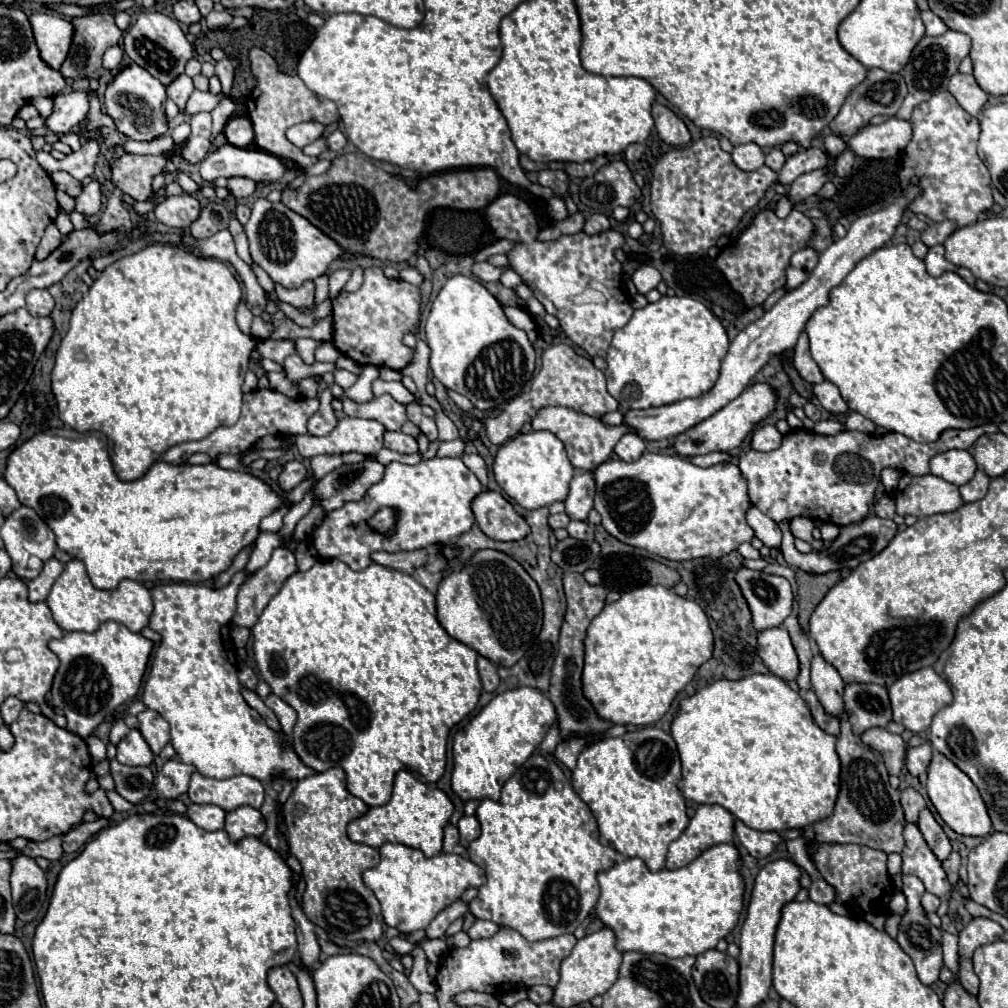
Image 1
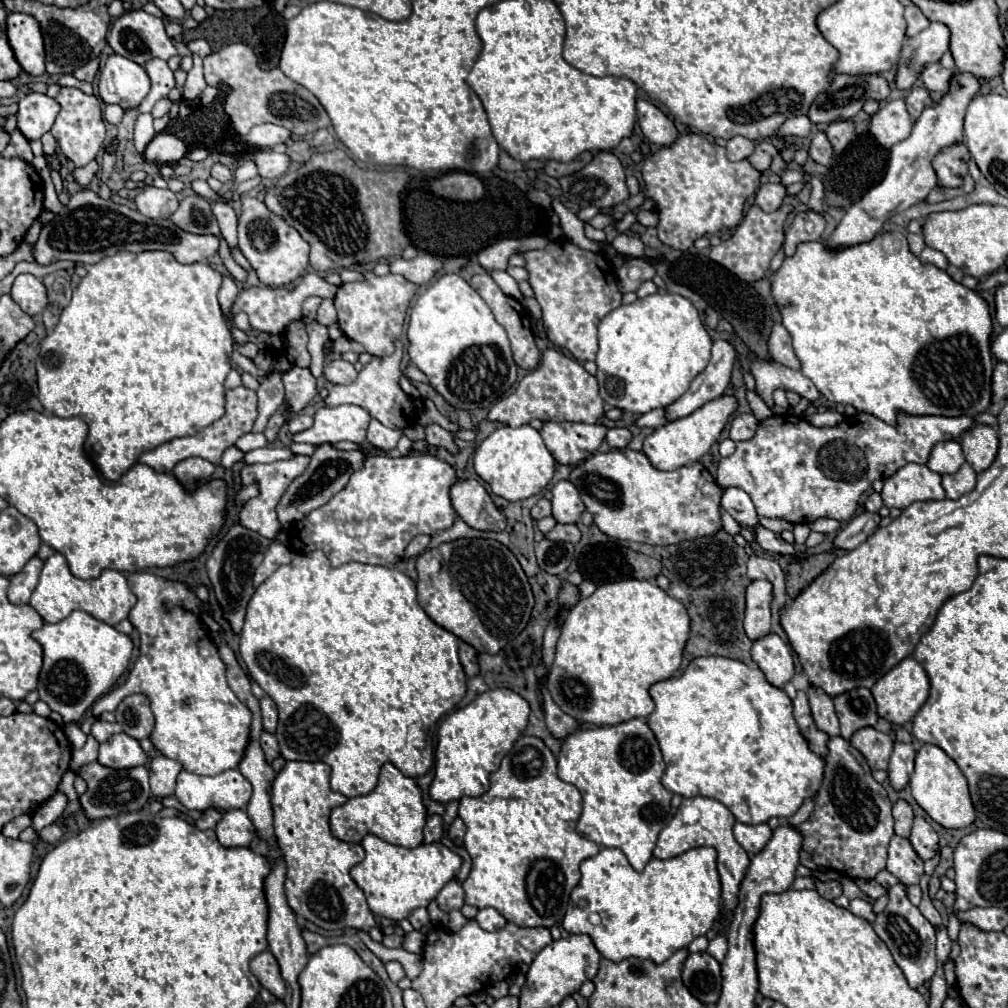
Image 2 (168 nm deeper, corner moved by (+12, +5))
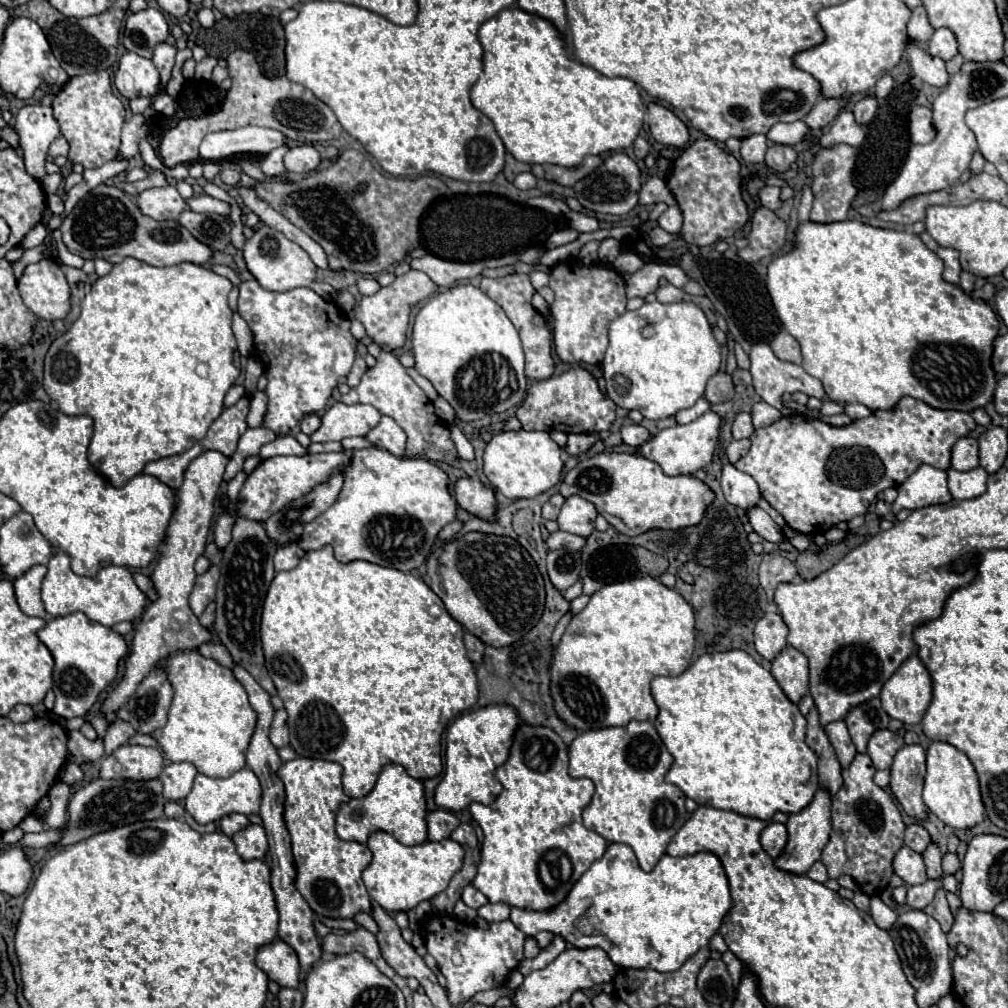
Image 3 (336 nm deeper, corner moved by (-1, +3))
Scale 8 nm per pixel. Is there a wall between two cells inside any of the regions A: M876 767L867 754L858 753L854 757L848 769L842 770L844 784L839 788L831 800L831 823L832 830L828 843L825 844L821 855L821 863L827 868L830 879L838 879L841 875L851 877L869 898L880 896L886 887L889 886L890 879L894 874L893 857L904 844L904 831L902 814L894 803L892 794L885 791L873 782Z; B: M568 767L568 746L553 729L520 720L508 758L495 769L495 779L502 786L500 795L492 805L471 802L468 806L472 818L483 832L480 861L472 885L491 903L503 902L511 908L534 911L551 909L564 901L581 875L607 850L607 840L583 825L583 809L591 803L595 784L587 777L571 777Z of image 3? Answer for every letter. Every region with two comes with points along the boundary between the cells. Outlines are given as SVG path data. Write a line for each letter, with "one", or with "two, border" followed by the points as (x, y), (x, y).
A: one
B: one

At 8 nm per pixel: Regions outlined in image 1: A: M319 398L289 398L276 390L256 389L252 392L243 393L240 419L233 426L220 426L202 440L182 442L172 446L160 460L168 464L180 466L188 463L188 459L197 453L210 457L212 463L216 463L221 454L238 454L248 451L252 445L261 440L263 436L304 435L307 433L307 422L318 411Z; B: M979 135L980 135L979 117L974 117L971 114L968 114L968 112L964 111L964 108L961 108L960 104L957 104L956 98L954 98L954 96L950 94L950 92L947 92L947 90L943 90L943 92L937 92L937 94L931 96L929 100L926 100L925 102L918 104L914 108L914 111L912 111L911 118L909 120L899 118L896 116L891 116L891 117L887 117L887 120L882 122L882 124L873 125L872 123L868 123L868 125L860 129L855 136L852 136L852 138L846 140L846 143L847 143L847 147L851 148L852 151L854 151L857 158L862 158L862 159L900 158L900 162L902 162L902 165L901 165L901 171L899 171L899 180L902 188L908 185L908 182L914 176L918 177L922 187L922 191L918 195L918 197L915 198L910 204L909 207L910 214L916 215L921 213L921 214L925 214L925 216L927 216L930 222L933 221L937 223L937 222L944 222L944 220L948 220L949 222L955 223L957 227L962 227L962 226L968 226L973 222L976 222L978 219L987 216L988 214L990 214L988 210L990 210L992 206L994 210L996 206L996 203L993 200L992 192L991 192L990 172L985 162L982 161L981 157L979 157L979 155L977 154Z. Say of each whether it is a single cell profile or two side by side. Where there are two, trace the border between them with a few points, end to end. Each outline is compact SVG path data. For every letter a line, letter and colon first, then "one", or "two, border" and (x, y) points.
A: one
B: two, border (910, 119), (912, 127), (911, 138), (900, 154), (900, 157)

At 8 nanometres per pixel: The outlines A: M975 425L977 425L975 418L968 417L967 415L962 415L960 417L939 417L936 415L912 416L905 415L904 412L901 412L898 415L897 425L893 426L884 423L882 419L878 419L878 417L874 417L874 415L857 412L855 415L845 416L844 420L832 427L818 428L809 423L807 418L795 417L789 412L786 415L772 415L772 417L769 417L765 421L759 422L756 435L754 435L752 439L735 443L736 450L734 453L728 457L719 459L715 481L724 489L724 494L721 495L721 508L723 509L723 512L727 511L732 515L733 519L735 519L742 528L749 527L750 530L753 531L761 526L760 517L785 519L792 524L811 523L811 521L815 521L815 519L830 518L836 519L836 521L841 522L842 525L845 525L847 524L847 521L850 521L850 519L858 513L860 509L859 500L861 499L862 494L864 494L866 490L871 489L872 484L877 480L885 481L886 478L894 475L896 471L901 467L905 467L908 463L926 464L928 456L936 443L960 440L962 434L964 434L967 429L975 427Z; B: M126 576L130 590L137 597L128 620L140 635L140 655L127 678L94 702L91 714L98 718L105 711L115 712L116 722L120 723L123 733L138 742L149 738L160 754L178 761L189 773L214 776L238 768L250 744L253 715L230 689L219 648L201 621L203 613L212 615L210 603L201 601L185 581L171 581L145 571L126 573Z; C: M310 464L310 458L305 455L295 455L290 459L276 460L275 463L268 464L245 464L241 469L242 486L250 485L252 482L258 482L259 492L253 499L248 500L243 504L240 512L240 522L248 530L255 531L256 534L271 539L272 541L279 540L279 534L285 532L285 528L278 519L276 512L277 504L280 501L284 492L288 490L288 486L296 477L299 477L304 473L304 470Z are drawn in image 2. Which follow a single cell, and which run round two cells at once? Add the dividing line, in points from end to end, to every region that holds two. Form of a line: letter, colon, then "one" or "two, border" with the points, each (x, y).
A: two, border (724, 489), (731, 486), (741, 488), (751, 499), (759, 517)
B: two, border (115, 711), (126, 696), (143, 694), (149, 700), (154, 717), (149, 738)
C: one

